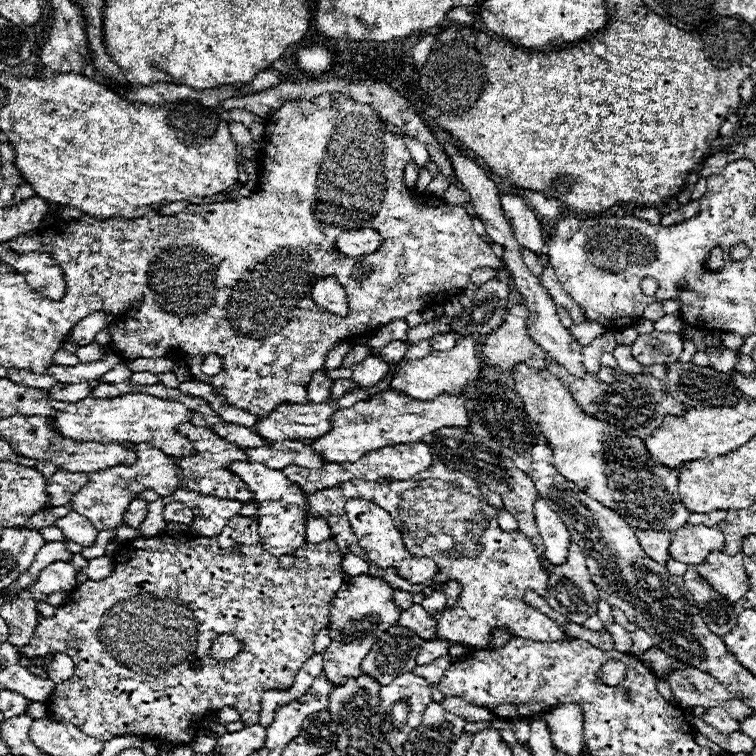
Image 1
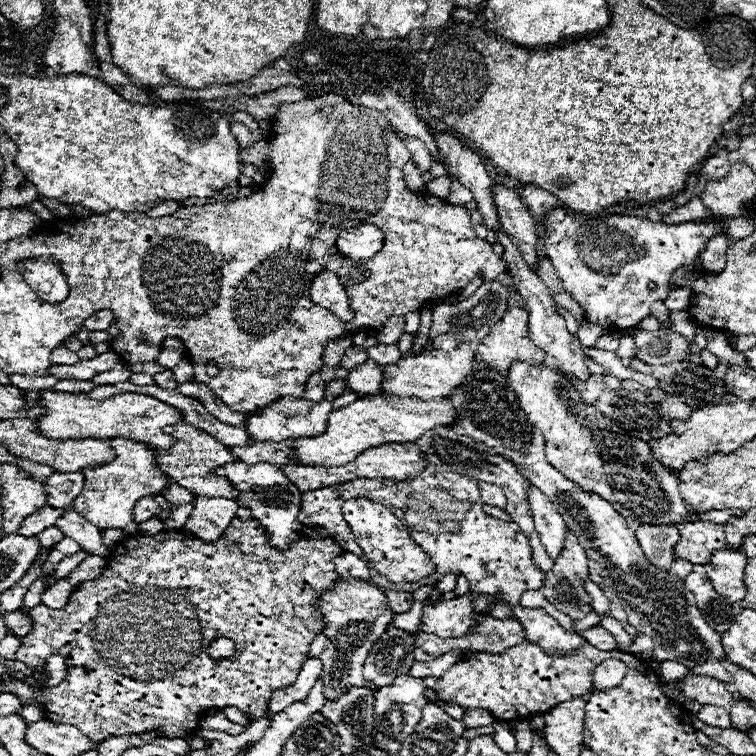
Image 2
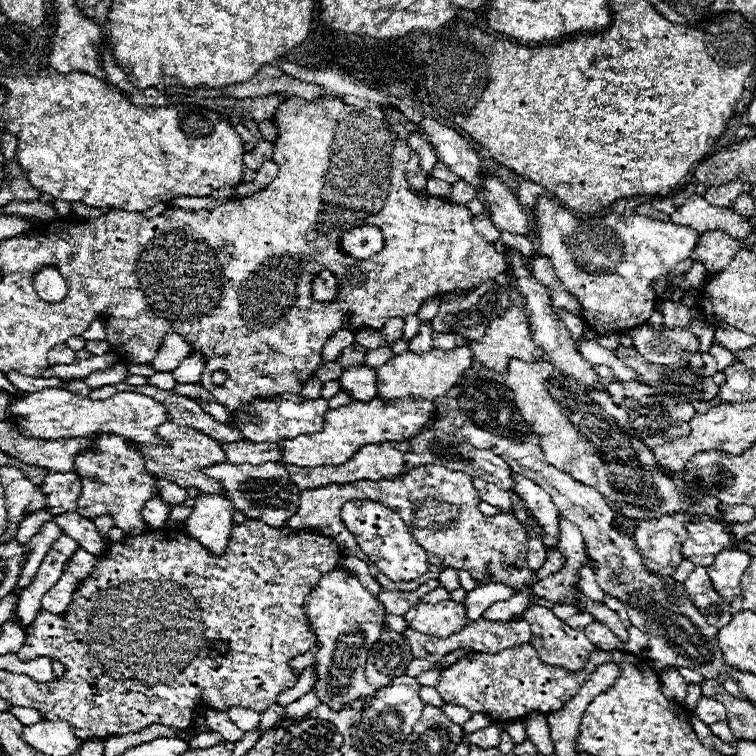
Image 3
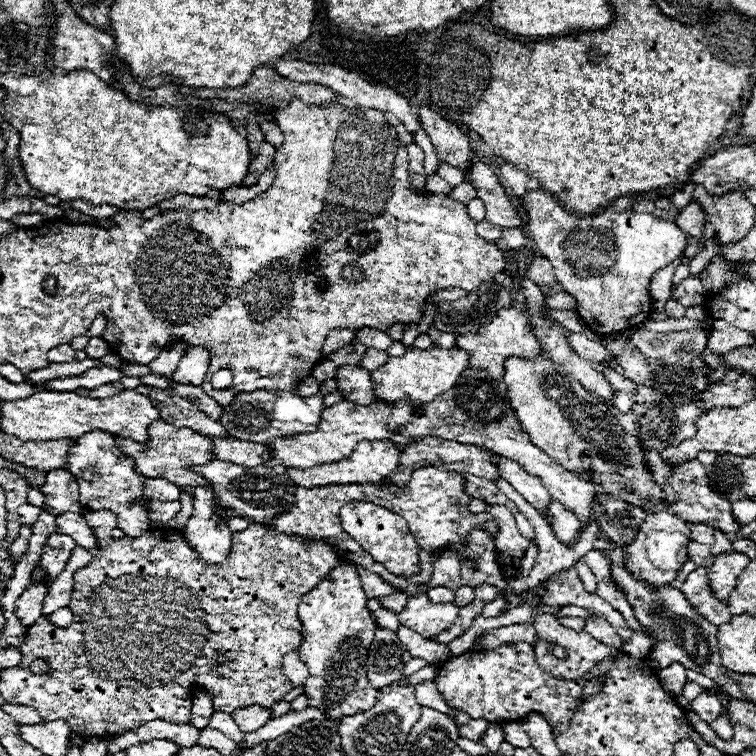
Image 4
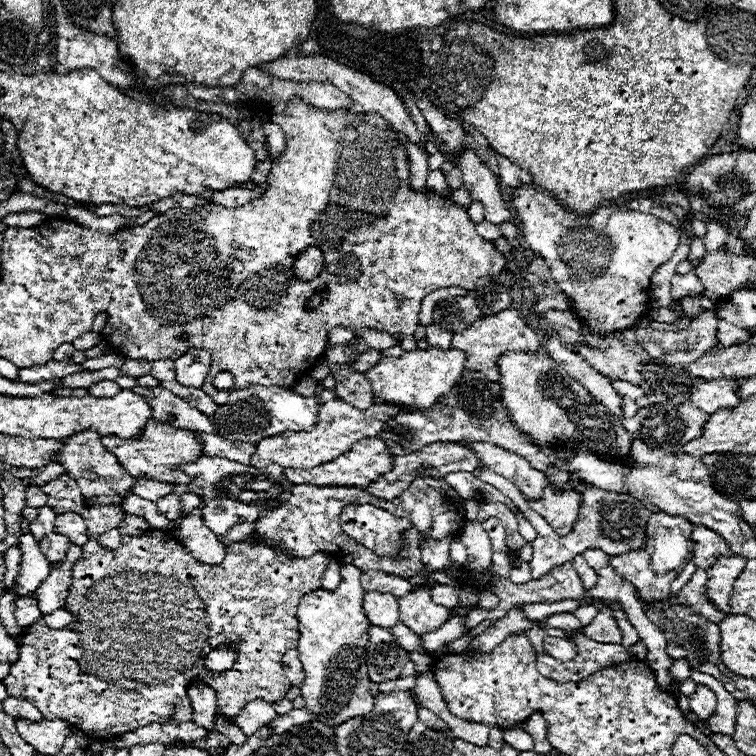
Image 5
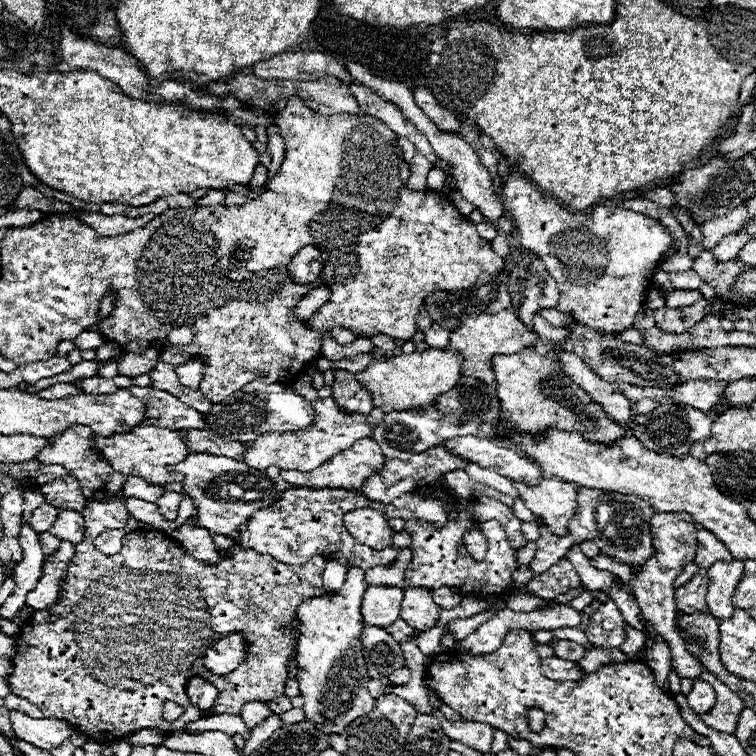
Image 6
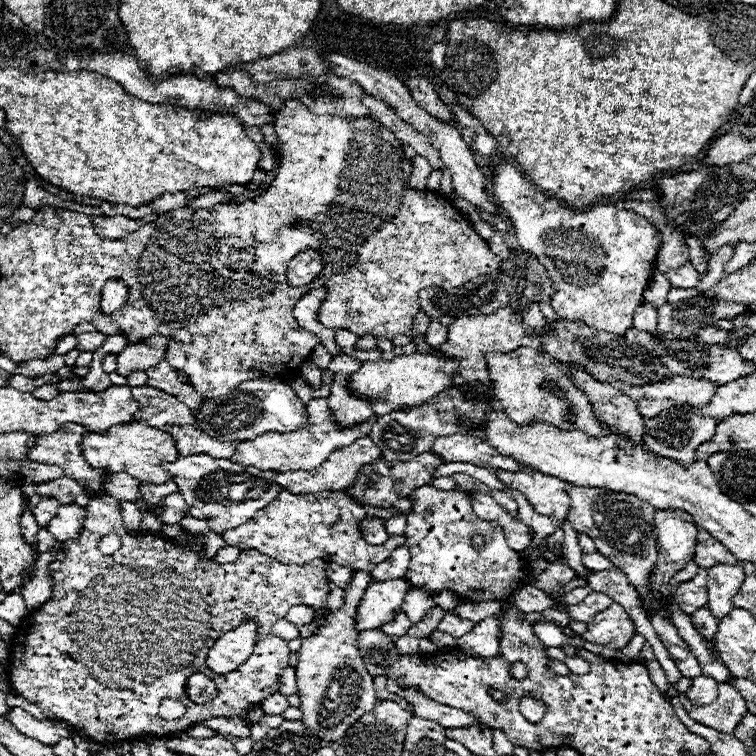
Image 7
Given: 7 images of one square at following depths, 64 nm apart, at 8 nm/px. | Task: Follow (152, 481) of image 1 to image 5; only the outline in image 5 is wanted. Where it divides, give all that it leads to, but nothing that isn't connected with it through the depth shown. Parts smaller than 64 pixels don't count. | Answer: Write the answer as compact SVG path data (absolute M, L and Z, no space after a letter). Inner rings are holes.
M92 430L74 432L72 436L62 440L62 450L52 456L54 462L62 464L66 468L66 474L70 474L80 486L82 496L88 506L96 504L120 504L124 496L130 494L130 488L136 478L132 478L128 472L122 470L116 456L110 456L108 450L100 444L100 434ZM124 516L124 524L120 524L120 530L124 532L124 534L128 534L128 536L140 536L144 530L148 530L150 526L146 524L146 520L144 518L138 518L138 516Z

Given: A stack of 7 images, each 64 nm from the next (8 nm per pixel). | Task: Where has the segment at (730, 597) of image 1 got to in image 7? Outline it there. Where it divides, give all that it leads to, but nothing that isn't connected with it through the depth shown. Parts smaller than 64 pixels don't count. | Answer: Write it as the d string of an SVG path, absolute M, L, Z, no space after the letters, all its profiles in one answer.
M716 564L708 568L708 610L722 618L728 610L732 610L732 598L740 590L740 584L744 582L744 570L738 564L724 566Z

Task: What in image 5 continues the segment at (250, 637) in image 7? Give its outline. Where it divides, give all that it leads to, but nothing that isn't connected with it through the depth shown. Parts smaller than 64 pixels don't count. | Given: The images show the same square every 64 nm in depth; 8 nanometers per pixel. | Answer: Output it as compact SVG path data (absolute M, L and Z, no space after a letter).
M222 644L222 646L214 648L212 652L208 652L208 656L204 658L204 664L212 672L224 672L234 666L236 656L238 656L238 652L234 648L230 648L228 644Z

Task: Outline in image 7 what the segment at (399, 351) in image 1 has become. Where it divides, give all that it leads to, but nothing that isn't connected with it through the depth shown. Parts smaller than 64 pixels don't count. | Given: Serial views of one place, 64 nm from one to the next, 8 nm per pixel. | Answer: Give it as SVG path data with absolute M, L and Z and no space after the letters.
M340 354L340 356L334 356L334 358L332 358L332 362L328 364L328 370L330 370L330 372L352 374L352 372L356 372L356 370L360 368L360 364L362 364L362 362L354 360L354 358L346 356L346 354Z

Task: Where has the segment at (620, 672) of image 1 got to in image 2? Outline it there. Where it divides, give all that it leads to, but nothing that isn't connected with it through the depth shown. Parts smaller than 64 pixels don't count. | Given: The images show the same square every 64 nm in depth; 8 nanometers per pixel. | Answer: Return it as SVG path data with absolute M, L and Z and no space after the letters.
M608 659L604 664L600 664L594 670L592 676L592 688L594 690L606 690L620 684L627 672L627 666L624 662L616 659Z

